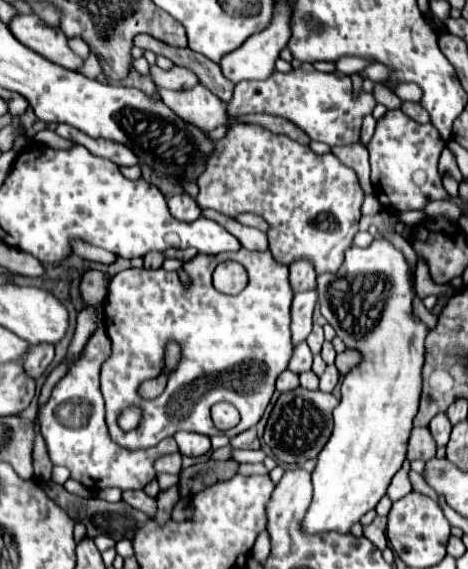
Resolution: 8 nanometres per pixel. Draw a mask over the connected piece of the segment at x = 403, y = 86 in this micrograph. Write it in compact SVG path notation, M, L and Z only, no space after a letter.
M400 83L396 85L396 89L392 89L402 101L420 101L422 93L420 93L420 87L416 87L414 83Z

